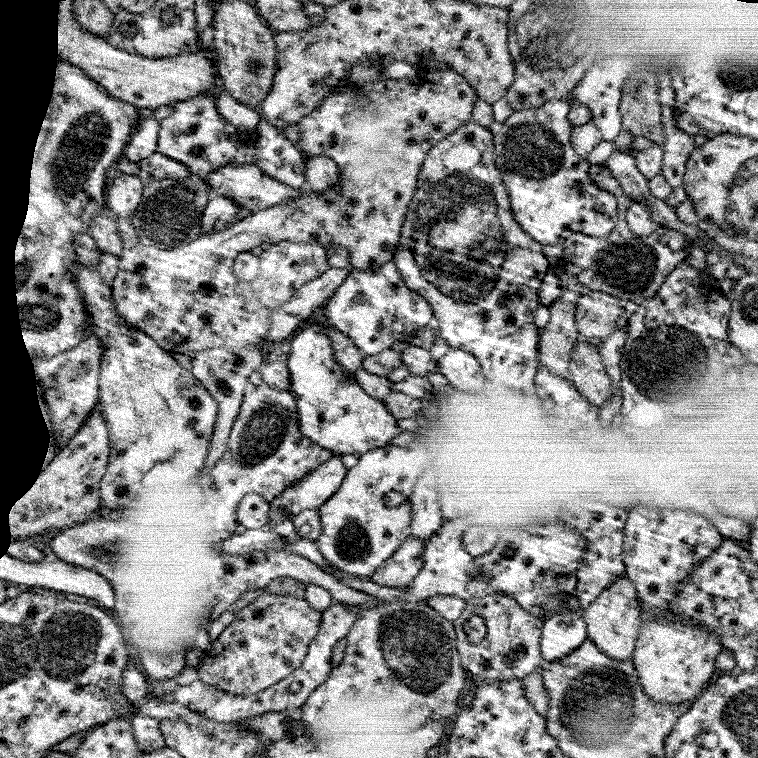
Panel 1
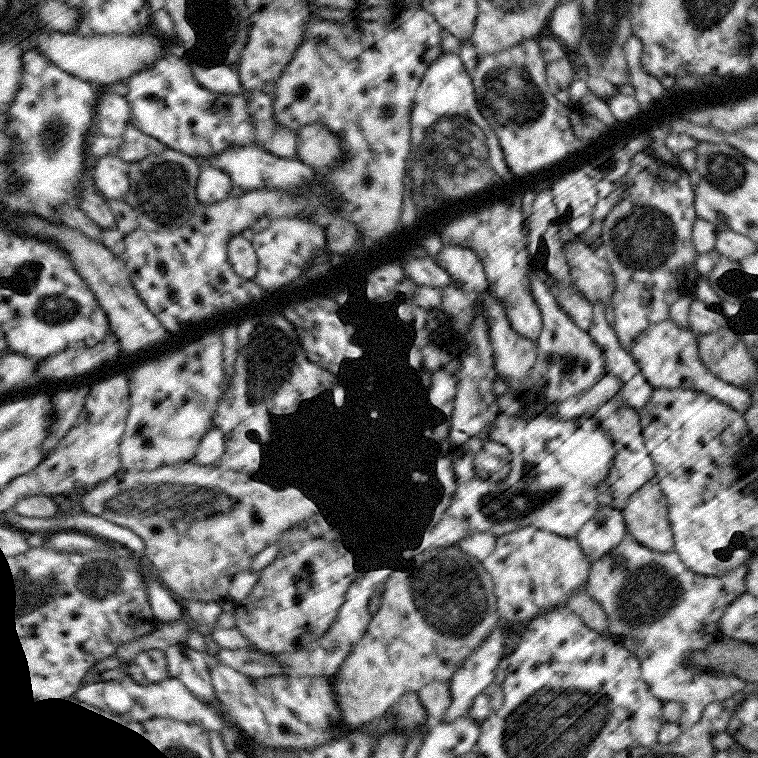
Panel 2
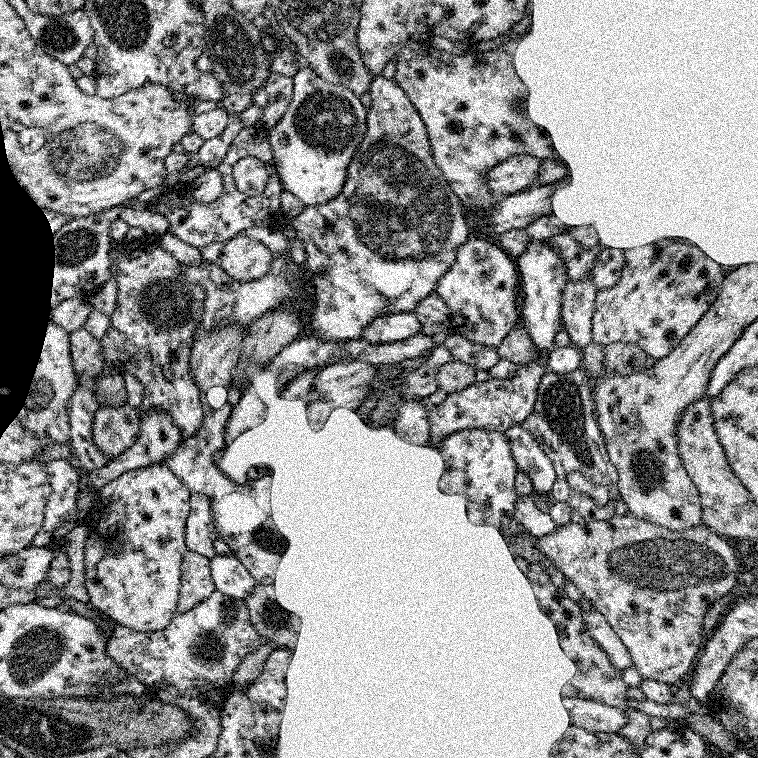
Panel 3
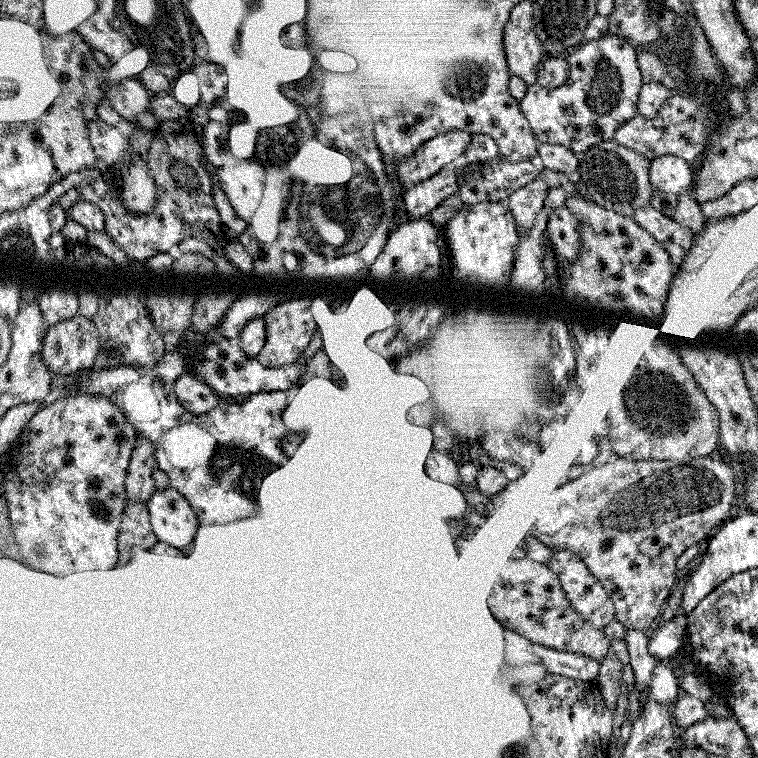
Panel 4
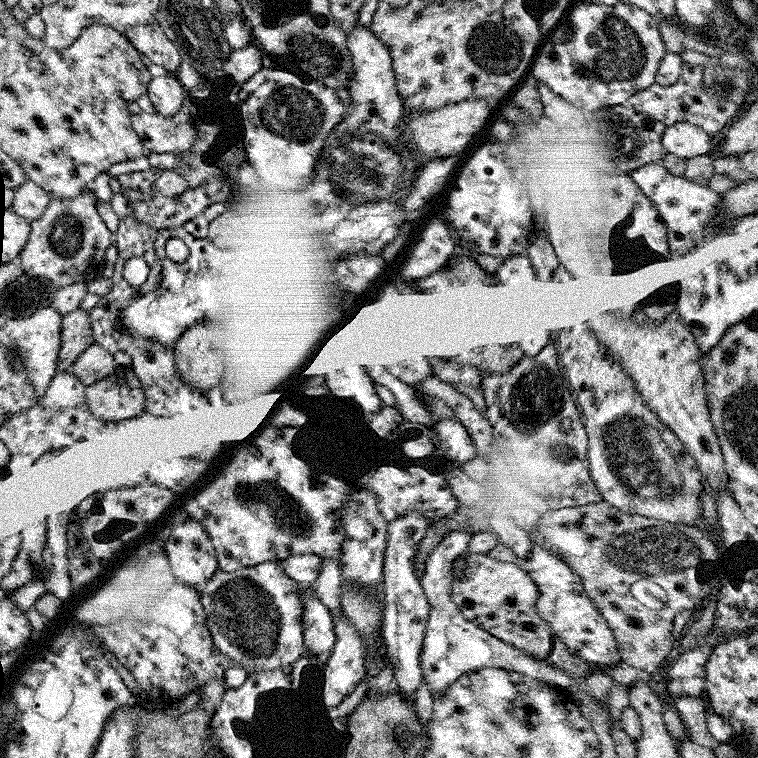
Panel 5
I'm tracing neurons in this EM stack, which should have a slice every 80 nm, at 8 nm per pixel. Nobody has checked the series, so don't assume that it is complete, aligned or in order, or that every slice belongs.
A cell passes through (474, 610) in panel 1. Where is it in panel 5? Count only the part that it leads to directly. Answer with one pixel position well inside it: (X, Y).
(259, 618)

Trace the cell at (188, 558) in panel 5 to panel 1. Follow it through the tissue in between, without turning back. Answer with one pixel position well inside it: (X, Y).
(562, 634)

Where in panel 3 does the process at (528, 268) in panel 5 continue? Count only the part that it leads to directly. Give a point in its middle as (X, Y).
(566, 360)

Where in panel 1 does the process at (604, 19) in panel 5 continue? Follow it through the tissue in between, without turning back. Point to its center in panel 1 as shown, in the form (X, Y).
(193, 136)

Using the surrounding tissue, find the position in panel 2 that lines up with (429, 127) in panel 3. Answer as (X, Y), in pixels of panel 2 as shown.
(412, 94)

